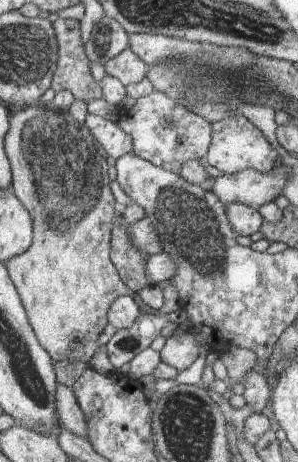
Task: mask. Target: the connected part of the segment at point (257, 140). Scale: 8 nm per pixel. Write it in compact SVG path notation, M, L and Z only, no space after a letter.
M245 116L231 117L212 125L212 143L207 161L227 175L247 169L269 172L275 166L276 156L278 155L269 144L269 140L265 138L265 134L253 122L249 122Z

